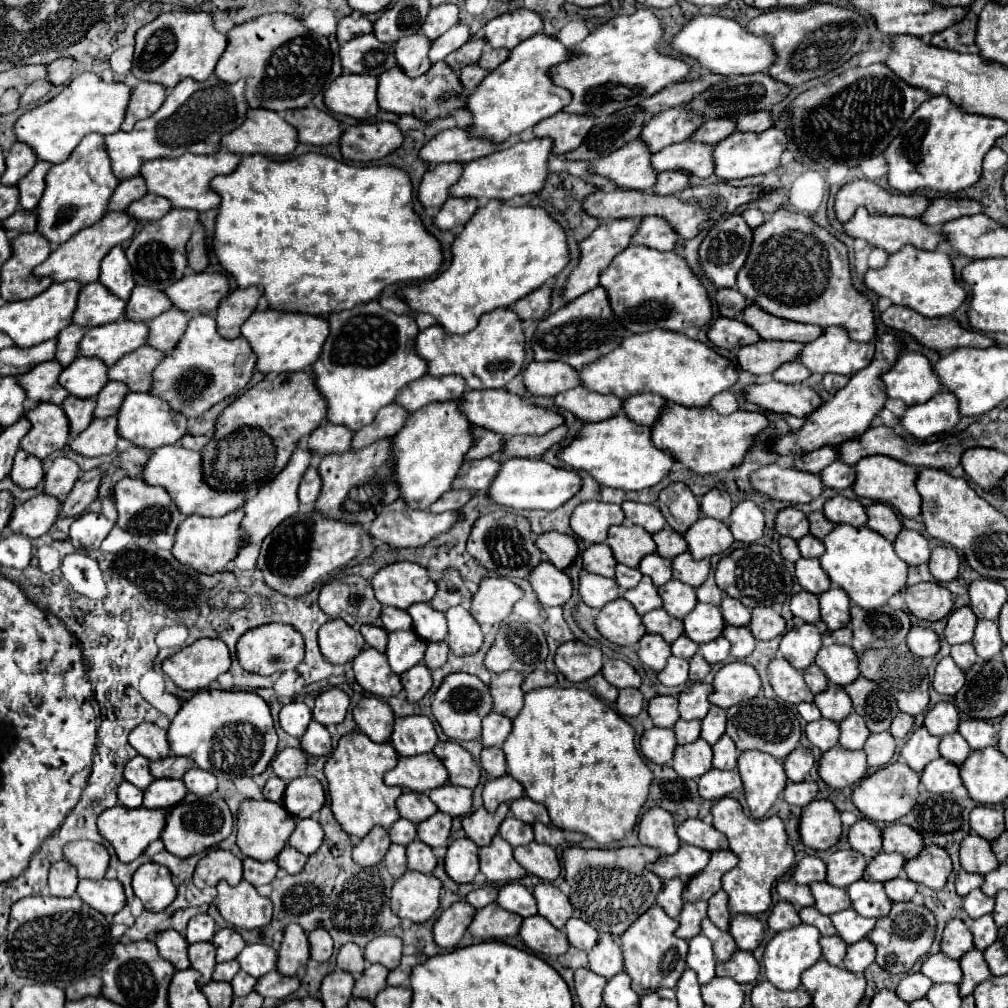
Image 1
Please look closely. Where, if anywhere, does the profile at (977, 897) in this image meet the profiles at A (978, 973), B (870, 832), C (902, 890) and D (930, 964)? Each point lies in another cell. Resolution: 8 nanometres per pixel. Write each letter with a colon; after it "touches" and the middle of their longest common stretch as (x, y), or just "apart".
A: apart
B: apart
C: apart
D: apart

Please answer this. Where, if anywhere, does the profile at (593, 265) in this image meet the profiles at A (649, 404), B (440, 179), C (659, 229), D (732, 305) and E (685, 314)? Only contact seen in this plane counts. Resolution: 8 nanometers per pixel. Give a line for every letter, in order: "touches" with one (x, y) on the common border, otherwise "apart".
A: apart
B: apart
C: touches (636, 231)
D: apart
E: touches (611, 262)

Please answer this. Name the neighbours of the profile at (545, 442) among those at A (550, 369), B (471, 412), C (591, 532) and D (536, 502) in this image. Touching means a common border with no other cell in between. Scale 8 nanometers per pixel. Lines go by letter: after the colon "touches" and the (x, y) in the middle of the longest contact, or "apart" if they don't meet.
A: apart
B: touches (535, 434)
C: apart
D: touches (525, 457)

